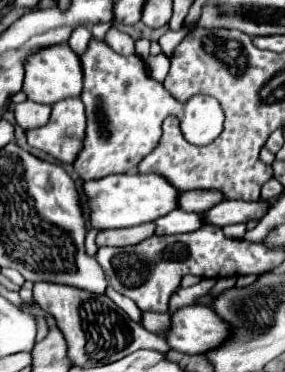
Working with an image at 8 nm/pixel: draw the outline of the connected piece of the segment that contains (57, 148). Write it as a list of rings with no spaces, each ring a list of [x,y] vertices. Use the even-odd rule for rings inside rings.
[[[79,97],[57,101],[47,125],[29,129],[27,143],[41,149],[63,163],[73,163],[83,143],[85,107]]]

